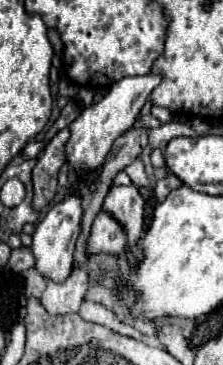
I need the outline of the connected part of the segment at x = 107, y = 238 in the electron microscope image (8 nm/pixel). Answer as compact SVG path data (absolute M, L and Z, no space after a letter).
M99 212L89 236L89 252L109 252L109 254L121 254L127 246L127 236L121 224L109 216L107 212Z

